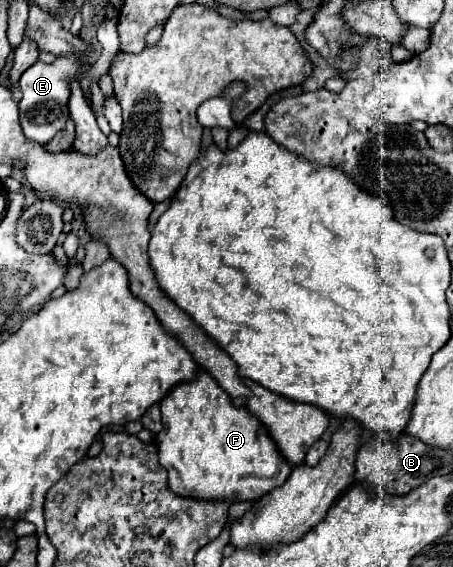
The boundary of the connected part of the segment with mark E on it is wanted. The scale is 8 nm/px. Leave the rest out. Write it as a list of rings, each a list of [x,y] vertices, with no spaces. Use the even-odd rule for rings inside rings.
[[[66,54],[66,56],[58,56],[58,60],[54,64],[44,64],[44,62],[36,62],[34,66],[30,66],[22,78],[20,78],[20,90],[22,90],[22,100],[20,100],[20,126],[24,130],[24,136],[32,142],[38,144],[46,144],[54,138],[54,134],[58,134],[58,130],[62,130],[62,126],[68,120],[68,86],[66,86],[66,78],[76,78],[78,76],[78,68],[82,64]],[[58,120],[58,126],[52,126]]]

